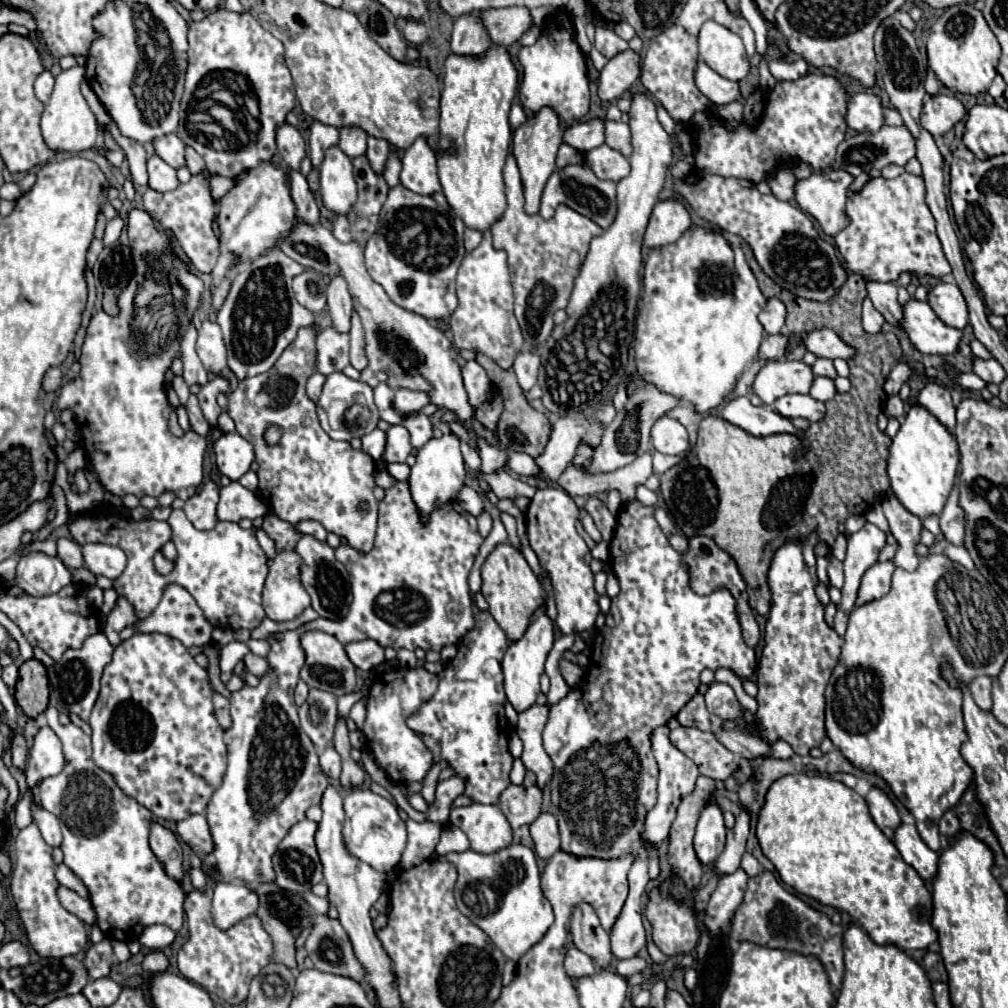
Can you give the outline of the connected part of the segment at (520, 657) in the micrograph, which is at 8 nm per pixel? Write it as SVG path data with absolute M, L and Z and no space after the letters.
M543 603L539 609L535 609L525 635L519 641L513 641L509 645L501 663L503 675L505 675L505 693L507 693L509 703L517 711L525 711L535 703L537 693L539 693L539 677L543 673L545 659L551 647L553 647L553 621L547 615L547 603Z

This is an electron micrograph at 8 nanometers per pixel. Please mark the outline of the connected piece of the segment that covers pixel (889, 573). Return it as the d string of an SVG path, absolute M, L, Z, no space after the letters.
M891 561L885 563L875 563L873 567L869 567L863 575L861 587L859 587L859 597L857 597L857 605L863 605L867 601L879 599L883 595L889 593L891 589L891 577L893 577L895 565Z

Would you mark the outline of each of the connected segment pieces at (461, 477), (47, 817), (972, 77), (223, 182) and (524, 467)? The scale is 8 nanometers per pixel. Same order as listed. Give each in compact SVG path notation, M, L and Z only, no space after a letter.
M455 433L433 437L415 453L415 459L417 461L411 467L411 475L409 475L409 487L411 487L411 497L417 503L423 521L427 521L429 513L437 505L453 501L461 485L465 483L465 463L461 455L461 441Z
M31 801L31 813L35 823L39 825L39 831L43 833L43 839L47 845L51 847L59 847L61 843L61 831L59 831L59 821L53 813L45 811L43 807L39 807L35 801Z
M971 3L947 7L927 33L929 67L945 87L957 89L961 93L977 95L987 91L997 75L999 55L1001 47L997 43L997 37L993 35L993 31L989 31L989 25L985 23L981 11Z
M213 177L211 179L211 195L215 201L219 201L229 189L233 187L233 179L227 179L227 177Z
M507 451L507 469L519 477L539 477L541 475L541 469L537 467L535 459L531 455L517 453L517 451Z

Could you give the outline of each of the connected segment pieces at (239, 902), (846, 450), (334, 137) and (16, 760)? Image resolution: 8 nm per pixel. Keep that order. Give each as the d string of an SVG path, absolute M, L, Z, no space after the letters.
M219 881L213 893L211 915L215 927L227 931L241 919L253 915L257 911L257 895L243 883L227 883Z
M743 243L741 247L743 247L743 253L745 253L745 257L747 257L747 263L749 263L751 269L753 269L753 275L755 275L757 281L759 281L761 293L763 293L767 299L777 297L777 299L781 299L781 301L785 303L785 307L787 307L787 325L785 325L787 331L791 331L791 333L801 333L801 327L829 327L829 329L833 329L845 343L849 343L849 345L855 349L855 355L853 355L851 359L847 359L847 365L849 365L849 369L851 369L851 375L849 375L849 379L851 379L851 391L847 393L849 397L843 395L843 399L845 399L843 403L849 403L849 401L851 401L851 403L855 403L855 405L835 405L835 411L833 411L829 417L827 417L827 413L825 413L825 417L823 417L822 421L811 423L811 427L805 431L803 440L797 439L797 435L785 435L785 433L781 433L781 435L769 435L769 437L755 437L755 435L749 435L747 431L743 431L741 427L731 425L729 421L725 421L725 419L721 419L721 417L709 415L709 417L701 419L701 425L699 425L699 437L697 437L697 443L693 445L693 449L689 451L689 455L685 455L685 459L683 459L681 463L677 463L675 467L671 467L669 471L665 471L665 473L661 475L661 495L663 495L663 501L665 501L665 505L667 505L667 511L669 511L669 515L673 517L675 525L677 525L687 537L693 537L693 535L707 535L707 537L715 539L715 543L735 559L735 563L737 563L737 567L739 567L739 571L741 571L741 575L743 575L743 579L745 579L745 583L747 583L749 605L751 605L759 615L767 617L767 615L769 615L769 607L771 607L771 591L769 591L769 583L767 583L767 573L769 573L771 555L775 553L775 545L777 545L775 541L777 541L779 537L783 537L785 541L789 541L789 539L793 539L793 541L807 541L809 535L817 531L819 541L831 547L831 545L835 543L835 539L837 539L837 525L843 523L843 521L847 521L847 517L851 517L851 515L865 513L867 507L875 501L875 497L881 495L881 493L885 493L885 491L889 489L887 457L889 457L891 439L885 437L885 435L877 429L877 415L879 415L879 413L883 411L883 407L885 407L887 395L885 395L885 391L883 391L883 385L885 385L885 379L887 379L889 371L891 371L891 369L895 367L895 363L901 359L901 345L899 345L899 339L897 339L893 333L877 333L877 335L869 335L869 333L865 333L865 329L861 327L861 303L863 303L863 299L867 297L865 281L863 281L861 275L851 273L849 279L847 279L847 283L841 287L841 291L839 291L831 301L827 301L827 303L807 301L807 299L795 297L793 293L789 293L789 291L781 289L777 283L773 283L773 281L763 273L763 269L757 265L757 261L755 261L753 251L749 249L749 245Z
M313 121L313 125L311 125L311 139L309 139L313 171L307 177L309 187L313 191L317 191L317 185L319 185L319 163L323 161L325 149L329 149L331 145L337 145L337 141L339 141L339 129L337 127L331 127L331 125Z
M15 735L15 737L13 737L11 753L13 753L13 765L15 765L15 767L25 767L27 747L25 747L25 739L23 739L21 735Z

